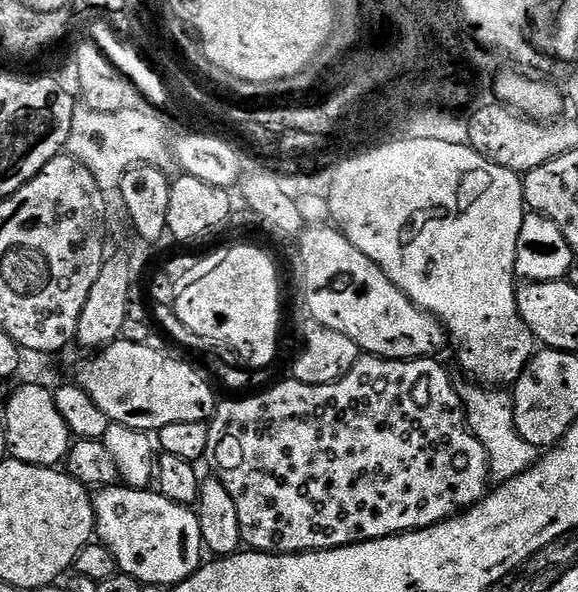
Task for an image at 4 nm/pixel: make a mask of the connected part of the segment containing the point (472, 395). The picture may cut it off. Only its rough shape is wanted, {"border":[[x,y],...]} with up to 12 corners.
{"border":[[459,387],[493,483],[522,476],[541,451],[522,440],[511,393]]}

